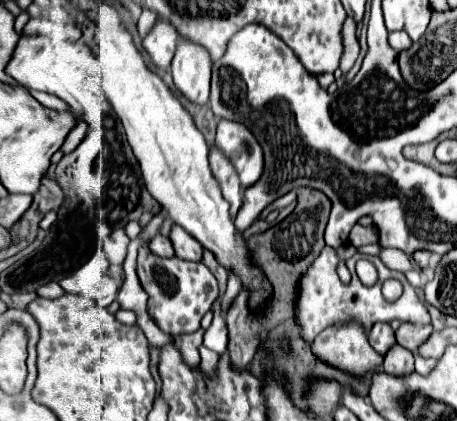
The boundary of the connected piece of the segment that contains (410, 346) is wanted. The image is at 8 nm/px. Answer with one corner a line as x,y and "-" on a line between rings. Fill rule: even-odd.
402,324
396,330
396,340
400,346
404,346
406,350
414,352
422,342
428,340
428,336
432,334
432,326
420,326
420,324

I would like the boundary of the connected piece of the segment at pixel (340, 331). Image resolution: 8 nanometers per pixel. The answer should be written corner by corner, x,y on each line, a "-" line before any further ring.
356,322
326,328
312,342
312,354
328,366
356,378
378,370
384,362
384,356
370,348
364,328

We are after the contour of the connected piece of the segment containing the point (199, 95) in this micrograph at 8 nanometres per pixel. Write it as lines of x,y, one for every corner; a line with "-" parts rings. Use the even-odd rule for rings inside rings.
180,38
170,72
174,76
176,88
188,100
194,100
196,104
208,102
212,58
208,56
208,50
204,46

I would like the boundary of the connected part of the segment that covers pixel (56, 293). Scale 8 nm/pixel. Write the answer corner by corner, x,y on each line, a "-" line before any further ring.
52,282
52,284
44,284
38,288
38,296
42,298
60,298
64,294
62,286
58,282

